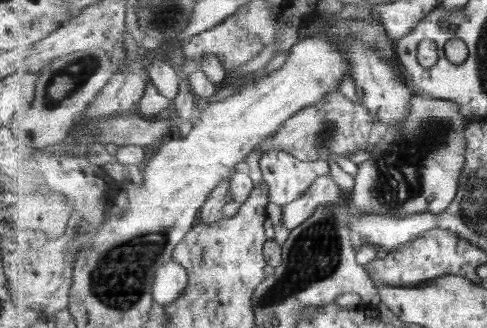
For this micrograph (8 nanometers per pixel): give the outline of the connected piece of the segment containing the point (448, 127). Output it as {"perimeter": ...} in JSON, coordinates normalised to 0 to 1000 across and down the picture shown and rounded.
{"perimeter":[[[875,290],[850,293],[842,348],[817,375],[819,387],[799,387],[791,424],[766,460],[766,485],[737,500],[727,540],[727,570],[713,607],[735,655],[799,655],[836,662],[860,649],[906,652],[924,634],[938,601],[943,558],[959,491],[961,357],[943,345],[943,317],[916,302],[893,302]]]}

